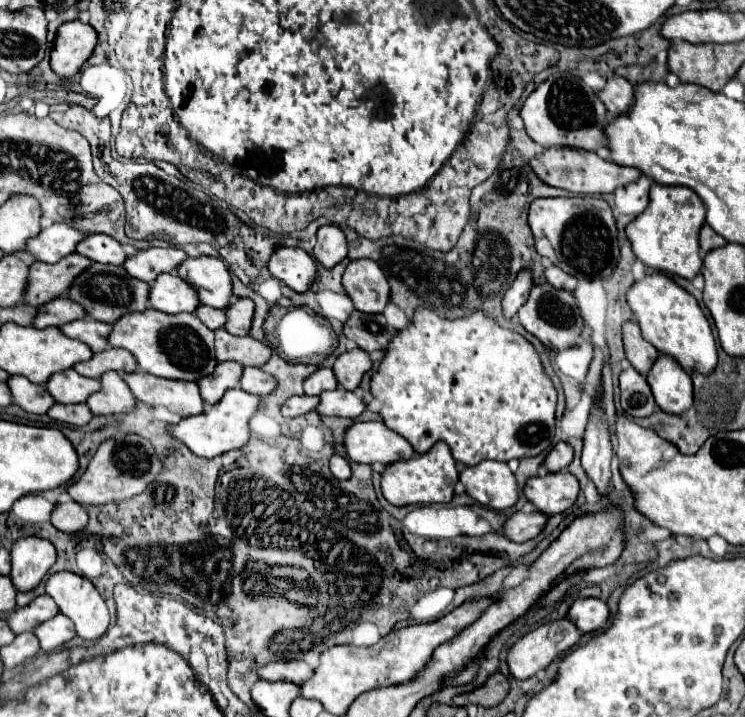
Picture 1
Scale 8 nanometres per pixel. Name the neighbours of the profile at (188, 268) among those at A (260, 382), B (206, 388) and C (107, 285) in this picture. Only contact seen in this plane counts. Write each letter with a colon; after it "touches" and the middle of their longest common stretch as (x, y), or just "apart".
A: apart
B: apart
C: apart

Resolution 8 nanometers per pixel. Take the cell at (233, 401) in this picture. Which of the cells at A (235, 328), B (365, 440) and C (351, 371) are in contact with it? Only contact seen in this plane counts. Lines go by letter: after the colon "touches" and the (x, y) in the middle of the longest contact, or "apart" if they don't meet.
A: apart
B: apart
C: apart

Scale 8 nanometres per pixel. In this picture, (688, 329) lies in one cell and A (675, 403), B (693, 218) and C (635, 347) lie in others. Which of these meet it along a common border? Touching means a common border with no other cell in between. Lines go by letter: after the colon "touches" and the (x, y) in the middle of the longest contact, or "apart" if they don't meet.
A: touches (675, 360)
B: touches (663, 272)
C: touches (645, 338)

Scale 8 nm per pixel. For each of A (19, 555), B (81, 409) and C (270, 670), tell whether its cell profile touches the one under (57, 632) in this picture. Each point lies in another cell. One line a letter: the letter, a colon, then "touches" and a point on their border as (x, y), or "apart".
A: apart
B: apart
C: apart

